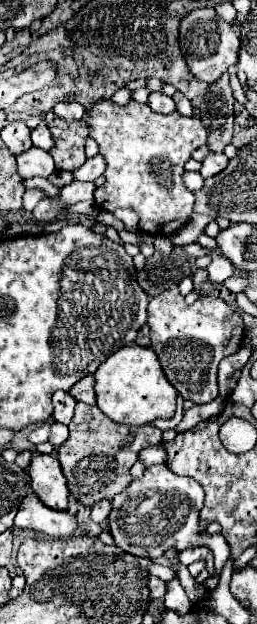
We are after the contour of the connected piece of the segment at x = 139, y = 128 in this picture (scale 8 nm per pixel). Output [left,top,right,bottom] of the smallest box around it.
[84,99,208,237]

